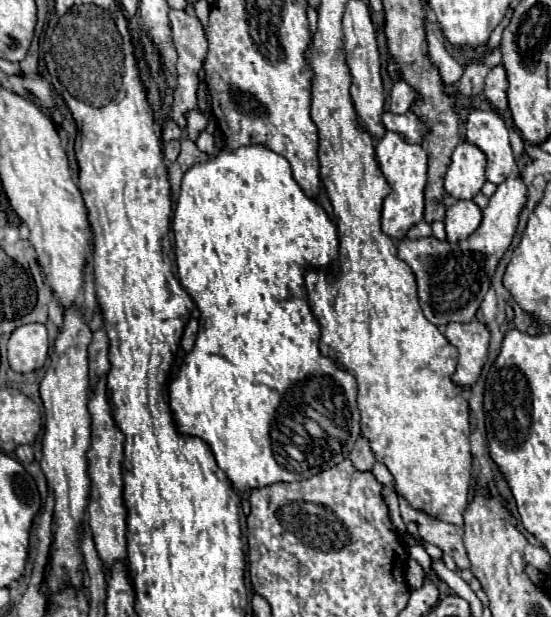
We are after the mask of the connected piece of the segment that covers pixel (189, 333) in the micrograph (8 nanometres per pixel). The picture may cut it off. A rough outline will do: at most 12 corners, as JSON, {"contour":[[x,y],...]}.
{"contour":[[192,320],[184,328],[180,342],[184,352],[192,350],[198,322]]}

